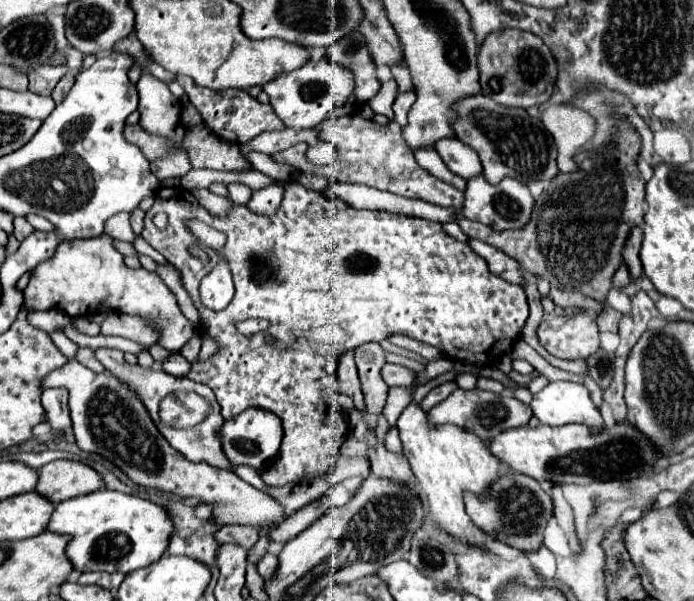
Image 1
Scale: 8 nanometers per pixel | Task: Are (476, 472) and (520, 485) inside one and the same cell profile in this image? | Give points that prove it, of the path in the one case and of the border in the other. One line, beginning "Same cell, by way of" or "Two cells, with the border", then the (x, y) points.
Two cells, with the border (489, 536), (478, 526), (475, 526), (469, 515), (465, 512), (463, 492), (471, 491), (475, 494), (483, 495), (486, 489), (503, 472)

